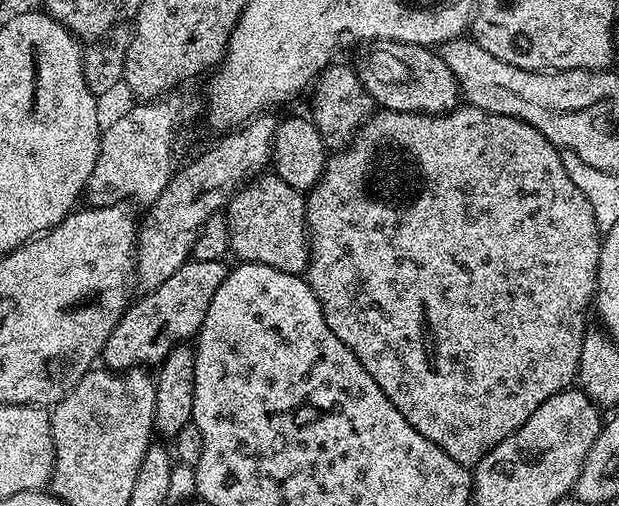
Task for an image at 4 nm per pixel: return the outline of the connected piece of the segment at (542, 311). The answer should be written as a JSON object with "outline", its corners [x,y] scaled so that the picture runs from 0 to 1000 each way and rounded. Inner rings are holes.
{"outline":[[[745,206],[721,225],[664,225],[662,221],[614,213],[590,233],[570,279],[532,310],[528,324],[523,326],[522,348],[494,383],[491,411],[498,437],[498,484],[501,488],[494,555],[507,577],[507,585],[514,585],[514,601],[520,601],[520,625],[527,625],[527,640],[533,640],[533,656],[540,656],[540,664],[546,664],[546,672],[553,672],[553,680],[559,680],[559,688],[565,688],[565,696],[572,696],[572,704],[578,704],[578,719],[585,719],[585,727],[591,727],[591,735],[598,735],[598,743],[604,743],[604,759],[611,759],[611,767],[617,767],[617,775],[624,775],[630,798],[637,798],[637,806],[643,806],[643,814],[649,814],[649,822],[656,822],[656,830],[662,830],[666,844],[675,854],[682,854],[682,862],[688,862],[688,870],[708,877],[708,885],[714,885],[714,893],[721,893],[721,901],[727,901],[727,909],[758,925],[767,923],[788,887],[803,881],[811,870],[817,870],[817,862],[824,862],[832,850],[843,846],[843,838],[850,838],[850,830],[856,830],[856,822],[863,822],[863,814],[869,814],[869,806],[876,806],[876,798],[882,798],[882,791],[889,791],[889,783],[895,783],[903,771],[919,769],[932,753],[931,737],[937,725],[943,654],[953,644],[950,613],[953,621],[953,607],[963,587],[963,547],[966,545],[973,457],[960,427],[960,411],[953,411],[953,395],[947,395],[947,387],[940,387],[940,372],[934,372],[934,364],[927,364],[927,356],[921,356],[921,348],[914,348],[914,332],[908,324],[905,308],[906,298],[893,281],[882,277],[882,269],[876,269],[876,261],[869,261],[869,253],[835,233],[793,225],[771,209]]]}

